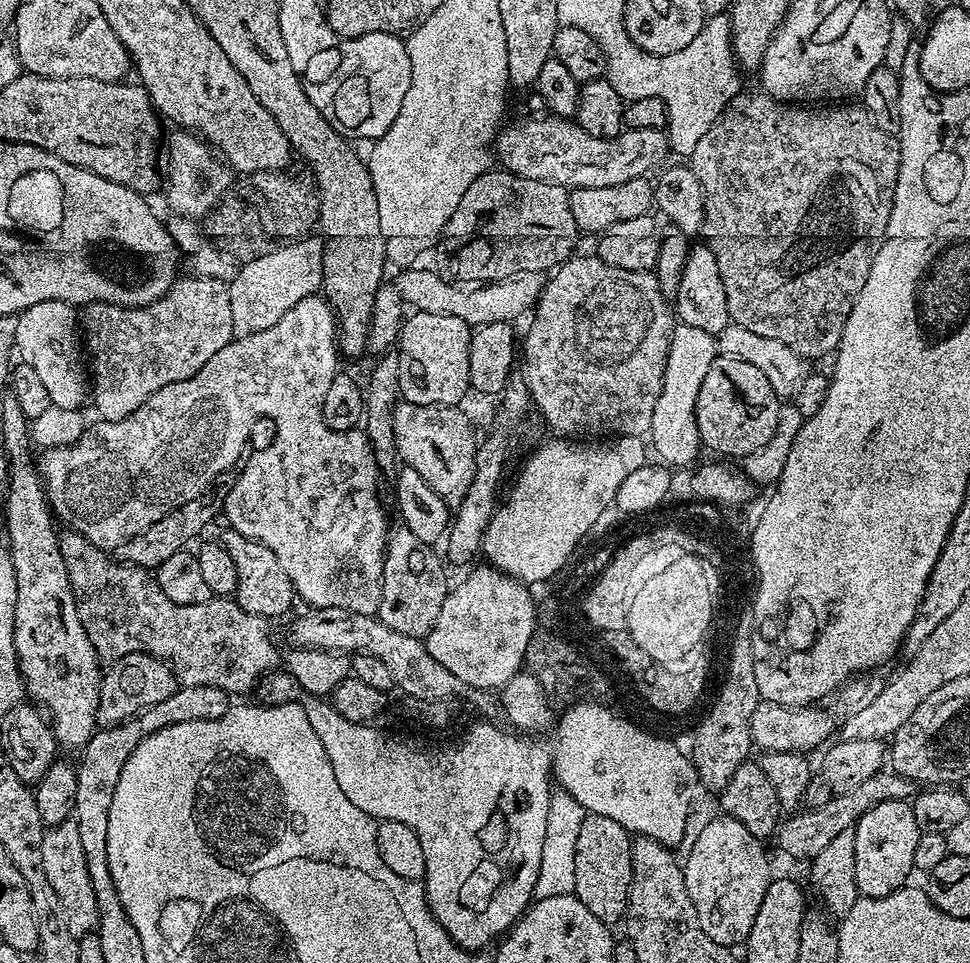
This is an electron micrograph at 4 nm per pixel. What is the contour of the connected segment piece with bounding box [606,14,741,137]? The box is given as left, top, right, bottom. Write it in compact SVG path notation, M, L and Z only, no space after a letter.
M716 14L701 27L698 35L692 37L691 42L679 45L674 52L653 54L629 38L628 48L616 55L616 60L610 65L612 73L607 73L606 79L621 98L627 97L627 92L632 98L660 97L675 119L677 116L682 123L696 128L695 135L702 137L741 91L736 68L738 60L734 55L732 21L727 15Z

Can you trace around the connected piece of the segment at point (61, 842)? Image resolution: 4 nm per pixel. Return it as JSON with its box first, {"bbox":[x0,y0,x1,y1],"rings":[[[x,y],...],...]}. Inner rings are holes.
{"bbox":[42,819,100,934],"rings":[[[75,819],[47,829],[42,850],[42,864],[50,886],[54,886],[54,894],[58,894],[58,898],[62,898],[62,906],[66,906],[66,918],[70,918],[70,930],[77,934],[91,933],[100,923],[100,906],[96,897],[96,882],[88,869],[88,855],[82,846],[80,825]]]}

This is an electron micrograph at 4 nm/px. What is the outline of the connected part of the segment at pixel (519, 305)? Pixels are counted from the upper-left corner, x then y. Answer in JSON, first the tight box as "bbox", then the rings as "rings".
{"bbox":[398,266,546,326],"rings":[[[408,266],[403,269],[404,272],[398,281],[398,287],[404,297],[405,305],[411,306],[413,309],[421,312],[437,312],[438,314],[450,314],[457,316],[463,320],[467,320],[469,325],[479,326],[481,324],[489,324],[490,322],[498,322],[499,320],[515,321],[515,316],[520,316],[524,311],[531,309],[533,305],[540,299],[540,293],[544,290],[546,276],[544,272],[526,272],[517,271],[518,274],[513,280],[497,279],[495,282],[484,282],[479,286],[461,286],[459,283],[447,280],[444,276],[439,276],[436,272],[431,272],[428,268],[412,268],[416,266]]]}

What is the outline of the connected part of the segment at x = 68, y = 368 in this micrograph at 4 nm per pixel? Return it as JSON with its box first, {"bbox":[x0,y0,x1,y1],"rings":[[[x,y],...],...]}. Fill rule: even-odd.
{"bbox":[18,300,90,409],"rings":[[[44,300],[42,302],[38,302],[34,306],[30,306],[27,311],[28,314],[21,315],[18,320],[18,352],[21,352],[21,354],[24,355],[21,357],[26,358],[27,363],[35,364],[36,369],[38,370],[38,378],[42,378],[42,386],[46,386],[46,394],[50,394],[53,405],[55,405],[55,407],[57,408],[83,409],[85,407],[84,399],[86,399],[87,396],[89,399],[90,396],[90,376],[89,373],[86,371],[86,356],[85,353],[82,351],[82,328],[81,325],[78,323],[78,316],[76,320],[76,312],[77,309],[70,306],[68,301],[66,300]],[[39,311],[44,311],[44,316],[32,316],[38,314]]]}

